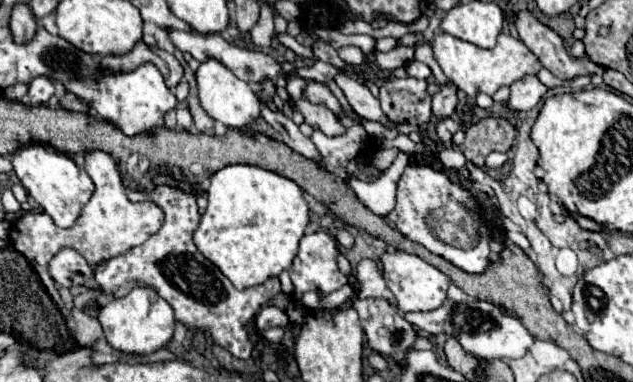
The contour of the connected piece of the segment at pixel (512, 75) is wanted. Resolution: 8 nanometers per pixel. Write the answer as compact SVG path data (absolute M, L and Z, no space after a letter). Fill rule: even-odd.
M439 33L433 39L433 53L437 63L441 65L443 73L461 89L467 93L469 99L475 99L479 91L493 95L499 87L509 87L511 83L523 79L525 75L537 75L541 69L539 59L523 45L523 41L513 39L511 35L501 33L499 41L493 49L481 49L473 43L459 41L457 37L451 37L447 33Z

